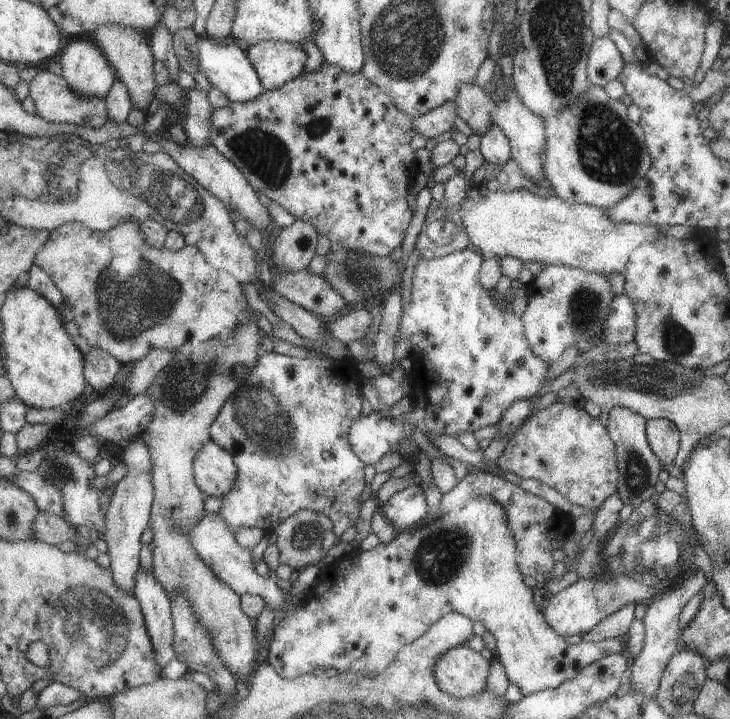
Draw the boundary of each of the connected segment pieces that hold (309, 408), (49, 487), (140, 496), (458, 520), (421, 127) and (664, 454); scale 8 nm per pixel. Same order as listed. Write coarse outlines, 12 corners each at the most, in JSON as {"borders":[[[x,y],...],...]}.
{"borders":[[[263,354],[209,439],[237,476],[217,516],[357,524],[359,362]],[[37,470],[5,476],[39,511],[62,516],[61,492]],[[123,445],[126,472],[99,538],[115,586],[133,594],[152,501],[151,456]],[[489,496],[319,570],[274,626],[285,680],[379,674],[444,614],[508,684],[622,651],[567,644]],[[455,101],[413,117],[413,132],[436,138],[452,131]],[[646,419],[649,448],[660,464],[672,464],[679,446],[677,426]]]}

